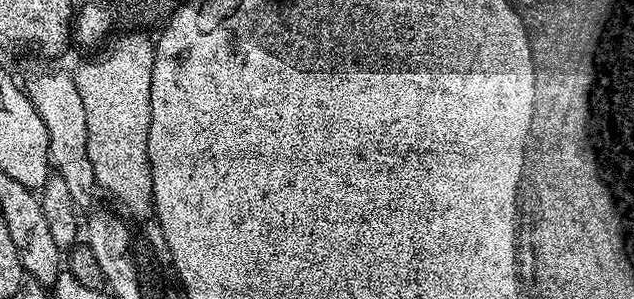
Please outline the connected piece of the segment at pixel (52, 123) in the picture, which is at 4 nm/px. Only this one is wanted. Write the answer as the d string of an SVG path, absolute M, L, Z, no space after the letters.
M45 69L34 75L33 82L27 85L27 92L33 106L45 121L49 136L49 158L56 172L66 181L67 191L71 191L78 206L85 207L98 184L91 167L91 155L87 153L87 121L83 99L79 99L79 89L73 82L73 73L64 73L61 69Z

